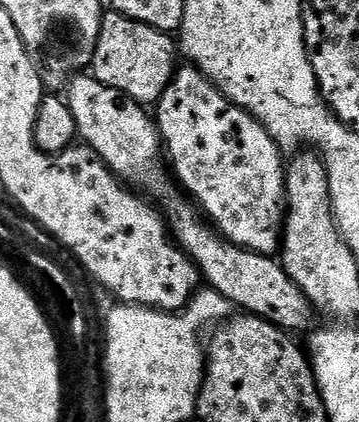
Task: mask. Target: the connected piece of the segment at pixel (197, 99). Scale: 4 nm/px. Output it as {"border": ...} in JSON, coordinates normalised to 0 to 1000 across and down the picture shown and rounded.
{"border":[[[513,152],[446,227],[437,258],[443,322],[454,329],[460,374],[501,443],[549,481],[591,538],[635,573],[719,602],[780,600],[799,486],[794,365],[749,313],[694,265],[649,246],[538,154]]]}

